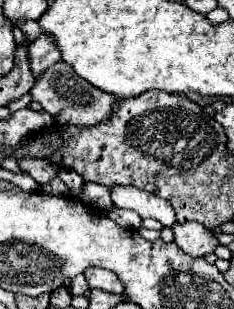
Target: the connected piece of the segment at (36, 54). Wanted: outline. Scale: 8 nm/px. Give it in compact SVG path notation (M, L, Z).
M41 34L41 38L29 44L29 64L35 80L39 80L41 74L53 64L57 64L59 60L61 60L61 54L49 36Z

